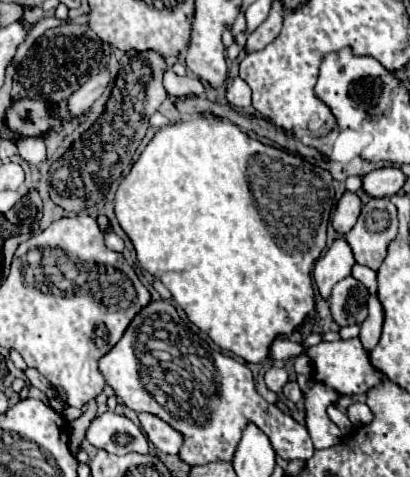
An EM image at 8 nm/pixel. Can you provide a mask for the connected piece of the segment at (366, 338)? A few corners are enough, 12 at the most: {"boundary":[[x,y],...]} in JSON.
{"boundary":[[372,294],[362,322],[360,342],[366,352],[378,344],[384,322],[382,304]]}

